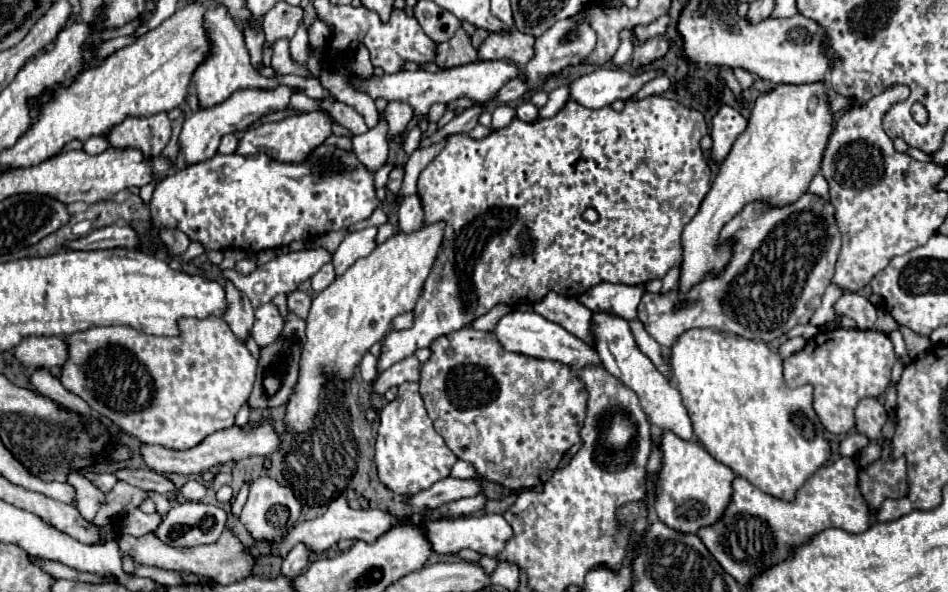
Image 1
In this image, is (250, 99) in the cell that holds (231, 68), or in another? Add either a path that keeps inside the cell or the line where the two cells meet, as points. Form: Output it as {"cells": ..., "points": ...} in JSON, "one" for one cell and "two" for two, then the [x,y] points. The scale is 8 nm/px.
{"cells":"two","points":[[201,109],[215,108],[218,104],[223,104],[228,100],[232,94],[239,91],[256,89],[260,86],[270,87]]}

